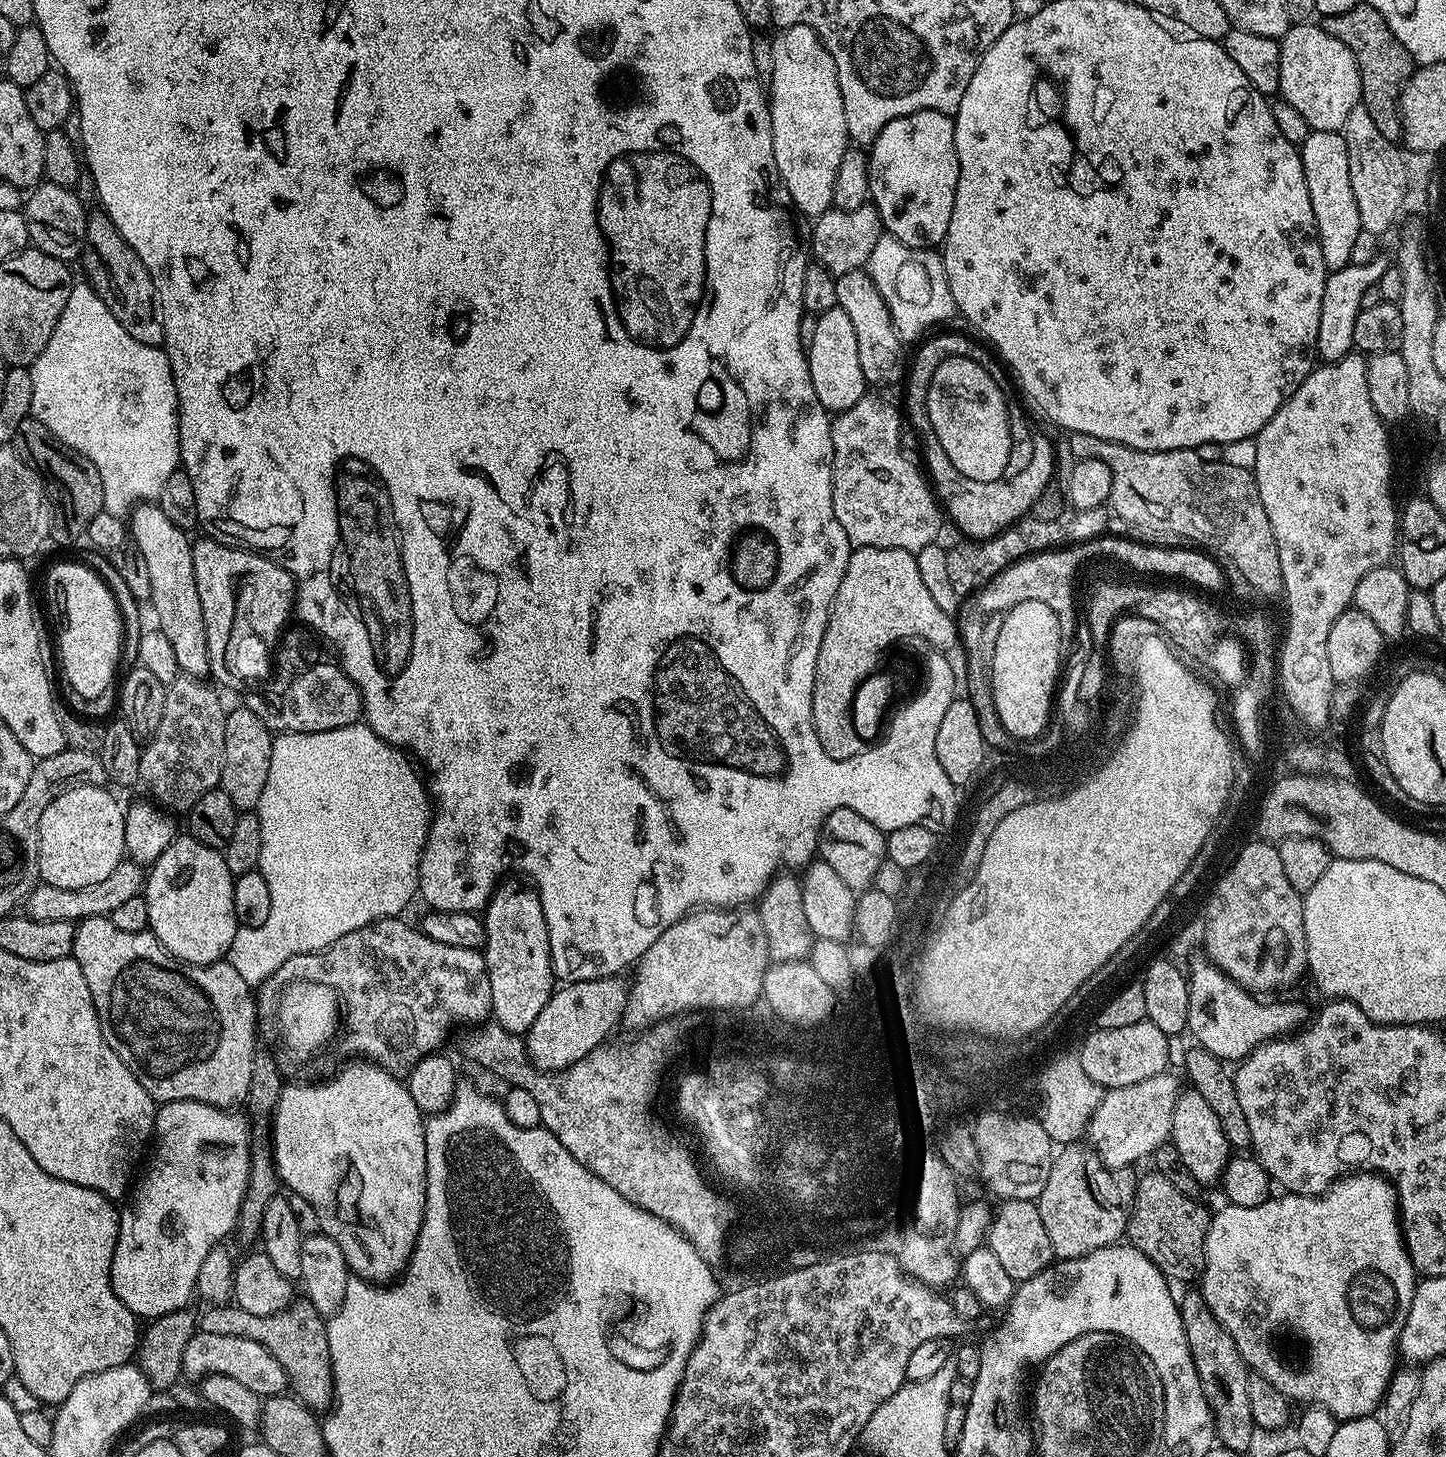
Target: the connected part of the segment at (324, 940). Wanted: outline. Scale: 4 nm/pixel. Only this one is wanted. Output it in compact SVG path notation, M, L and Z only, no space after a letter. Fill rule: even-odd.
M357 722L350 726L342 726L338 730L322 730L321 732L282 732L273 739L270 754L270 775L266 778L266 787L262 789L262 798L256 803L254 811L262 822L262 854L258 871L266 878L266 886L270 886L270 915L266 922L257 928L237 927L234 942L230 942L230 950L226 963L238 970L242 982L249 986L262 986L286 962L286 958L294 958L294 954L317 952L342 938L342 934L350 934L376 920L387 920L401 915L400 912L417 895L420 886L420 856L424 852L424 843L428 841L428 828L432 825L434 805L425 781L416 773L417 765L407 760L405 753L388 744L367 723Z

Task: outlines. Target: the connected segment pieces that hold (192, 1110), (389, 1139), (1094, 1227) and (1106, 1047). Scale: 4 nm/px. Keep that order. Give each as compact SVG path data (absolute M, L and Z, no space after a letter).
M166 1100L157 1107L154 1143L147 1157L148 1169L140 1185L138 1180L131 1189L132 1201L120 1212L118 1242L112 1259L114 1294L118 1294L120 1301L137 1318L155 1318L187 1309L188 1299L197 1291L198 1270L202 1270L206 1254L235 1233L234 1210L240 1209L248 1189L254 1143L248 1129L249 1117L241 1112L193 1100Z
M352 1062L348 1064L333 1080L324 1080L321 1084L292 1084L285 1083L280 1091L280 1100L276 1103L276 1111L271 1117L272 1137L270 1143L276 1157L276 1172L279 1174L283 1187L289 1193L306 1198L310 1206L314 1206L318 1214L320 1232L334 1238L338 1246L342 1246L342 1254L348 1263L351 1275L361 1276L362 1279L374 1284L387 1285L395 1281L408 1266L408 1259L416 1249L416 1239L424 1217L426 1202L426 1138L424 1137L424 1121L426 1116L420 1112L411 1098L407 1083L399 1075L392 1075L384 1068L371 1062Z
M1077 1142L1059 1149L1038 1199L1056 1260L1082 1258L1094 1250L1123 1241L1132 1216L1133 1193L1120 1192L1120 1180L1116 1177L1119 1175L1105 1168L1103 1160L1091 1147L1082 1145Z
M1148 1019L1134 1022L1134 1026L1114 1026L1095 1030L1083 1037L1078 1055L1086 1074L1103 1090L1134 1086L1134 1082L1146 1082L1146 1078L1165 1075L1168 1064L1170 1038Z

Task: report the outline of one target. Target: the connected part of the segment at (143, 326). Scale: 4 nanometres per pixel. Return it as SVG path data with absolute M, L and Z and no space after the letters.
M103 210L93 211L86 222L83 260L87 283L92 285L98 298L110 306L110 314L122 322L126 334L130 334L130 338L138 338L138 342L146 346L161 347L164 343L164 321L154 315L158 308L154 282L146 266L142 266L142 258L134 254Z

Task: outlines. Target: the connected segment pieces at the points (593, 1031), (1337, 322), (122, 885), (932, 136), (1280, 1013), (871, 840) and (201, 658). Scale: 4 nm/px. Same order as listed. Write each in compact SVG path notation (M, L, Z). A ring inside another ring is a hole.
M614 975L597 980L568 982L553 991L546 1006L542 1006L542 1014L534 1018L534 1026L530 1026L526 1034L528 1056L535 1068L544 1072L569 1068L611 1037L608 1035L616 1023L621 1023L628 1001L629 985L623 984L620 979L619 975Z
M1383 255L1377 256L1365 264L1348 264L1344 268L1329 271L1326 286L1322 290L1322 314L1318 314L1318 338L1316 350L1319 359L1324 362L1340 360L1349 355L1354 348L1354 321L1362 308L1362 294L1370 287L1379 285L1382 274L1390 267Z
M125 858L110 873L110 878L97 882L94 886L86 886L78 890L62 890L62 886L50 886L43 882L37 884L26 901L26 912L33 920L42 922L79 922L95 916L111 917L113 910L119 904L141 895L145 883L145 869L135 861Z
M922 110L894 118L870 145L871 203L880 215L883 231L911 248L935 249L943 245L948 233L960 177L955 129L953 117L938 110Z
M1207 958L1191 961L1192 969L1187 974L1190 990L1190 1010L1188 1011L1187 1031L1199 1047L1205 1048L1225 1062L1245 1060L1255 1048L1262 1046L1268 1040L1279 1040L1281 1036L1295 1033L1309 1019L1310 1011L1304 1004L1263 1004L1263 999L1247 992L1238 982L1234 982L1227 974Z
M839 808L824 819L818 845L819 859L834 866L838 878L842 878L842 882L846 882L853 892L859 894L875 885L878 866L884 864L887 855L885 833L874 826L874 822L866 822L862 814L849 808Z
M140 502L130 513L130 540L142 550L142 562L146 562L146 570L150 574L150 607L156 611L155 623L160 632L166 634L170 647L178 657L181 673L201 678L209 675L210 650L206 642L206 622L202 618L202 602L198 602L198 582L194 582L194 558L192 557L193 541L188 540L189 533L185 529L174 526L166 514L162 514L159 503Z

